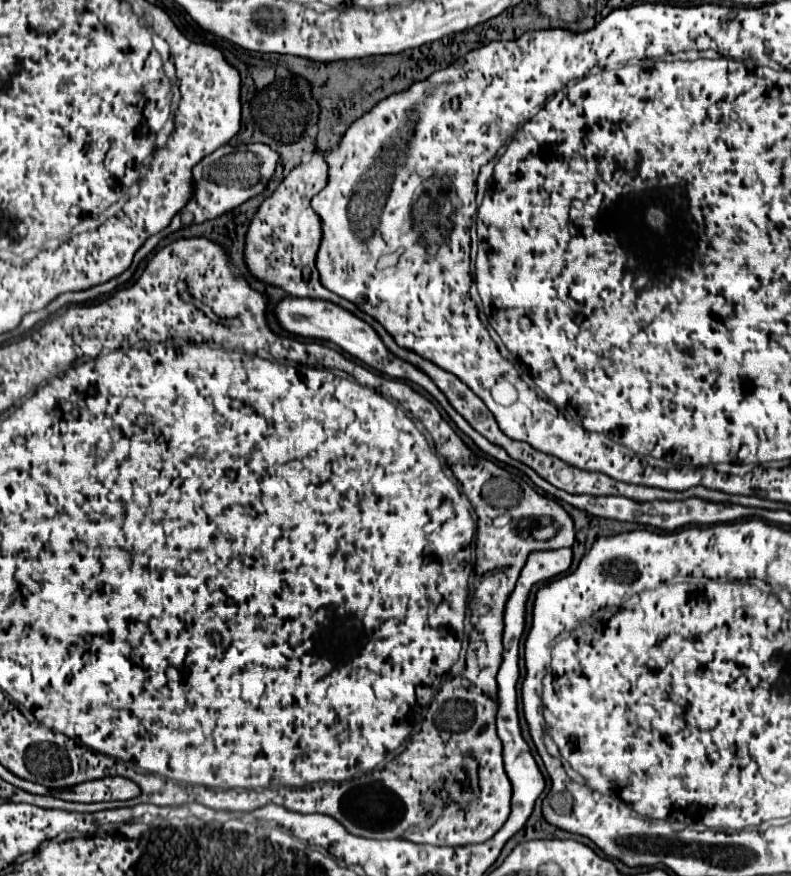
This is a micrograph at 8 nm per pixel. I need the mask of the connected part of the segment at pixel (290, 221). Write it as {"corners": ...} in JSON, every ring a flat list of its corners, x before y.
{"corners":[[324,153,312,155,308,163,300,163,288,173,288,177,274,189,274,193,262,201,248,225,244,243,244,263,250,275,266,285,280,287,292,297,330,299,332,303,348,309,350,313,366,321,368,315,364,311,360,311,354,303,326,291,318,279,316,253,322,229,318,223,318,215,314,215,314,209,310,207,310,199,326,185,326,179,328,167,324,163]]}

